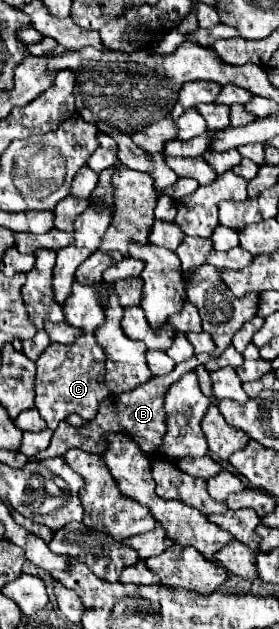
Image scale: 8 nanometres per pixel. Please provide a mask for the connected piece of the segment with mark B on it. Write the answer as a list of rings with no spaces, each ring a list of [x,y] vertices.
[[[152,377],[146,385],[140,385],[140,389],[132,389],[130,393],[122,393],[118,397],[108,395],[106,401],[102,401],[94,421],[88,421],[88,423],[84,423],[80,427],[74,427],[68,421],[60,421],[58,429],[52,435],[52,441],[50,441],[48,449],[38,453],[36,461],[44,461],[46,457],[64,455],[72,447],[84,449],[84,451],[94,453],[94,455],[102,455],[108,449],[106,437],[110,433],[126,433],[126,435],[130,435],[132,441],[142,449],[142,453],[150,461],[170,461],[170,457],[166,457],[162,453],[162,449],[160,449],[162,447],[162,439],[166,435],[166,411],[164,411],[164,395],[166,395],[166,391],[168,391],[168,387],[164,387],[164,377]]]

